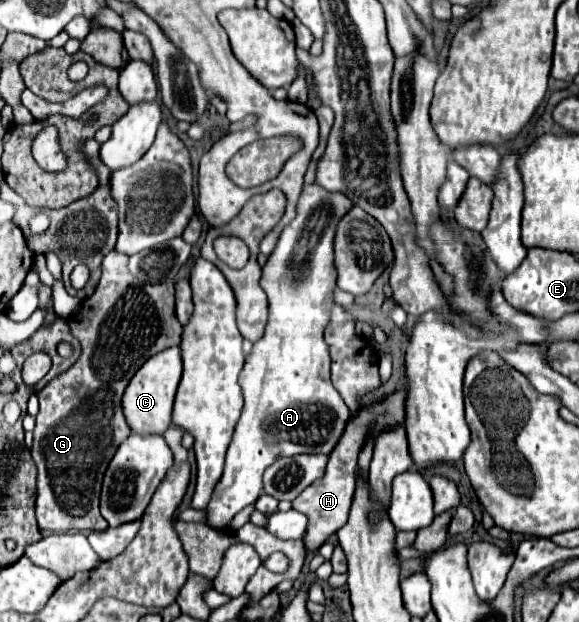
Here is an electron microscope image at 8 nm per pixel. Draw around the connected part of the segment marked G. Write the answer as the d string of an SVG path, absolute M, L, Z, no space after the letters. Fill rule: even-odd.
M112 251L103 258L96 292L80 304L80 310L70 320L70 330L82 344L82 356L68 372L60 374L38 392L40 412L36 416L32 460L38 468L36 520L40 528L44 526L42 530L66 532L108 528L108 522L98 510L102 478L116 448L132 432L122 412L122 394L136 370L150 356L170 348L172 344L178 346L182 338L182 326L174 314L174 282L166 280L160 284L142 284L130 276L127 266L128 256L121 253Z

